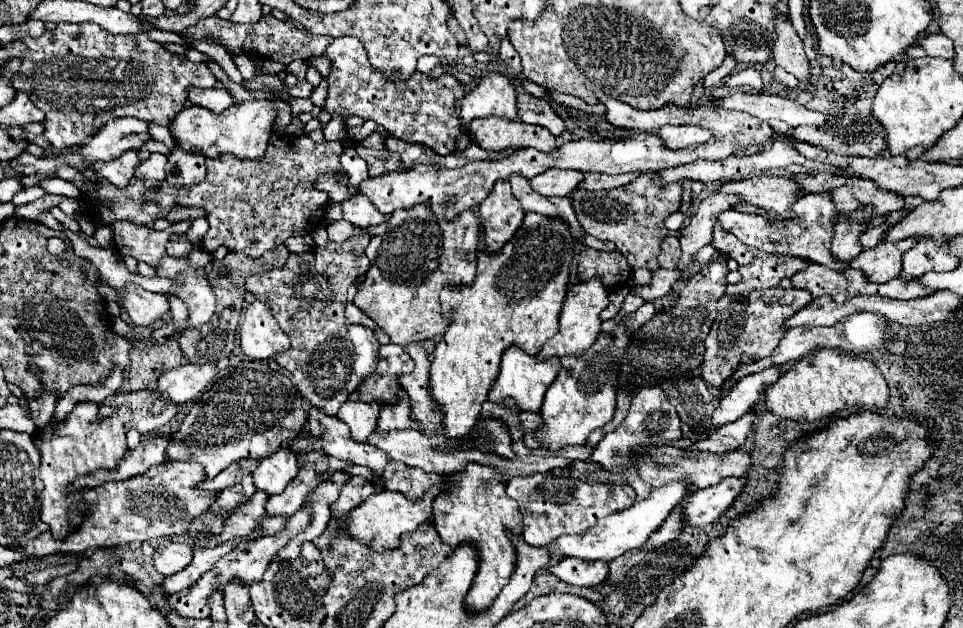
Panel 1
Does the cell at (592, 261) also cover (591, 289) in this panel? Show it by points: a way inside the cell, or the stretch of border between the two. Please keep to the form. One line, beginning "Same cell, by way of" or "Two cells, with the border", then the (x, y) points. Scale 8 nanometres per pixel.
Two cells, with the border (579, 281), (586, 281), (587, 279), (592, 279), (596, 276), (599, 276), (602, 279), (602, 282), (607, 286), (607, 289), (610, 290)

